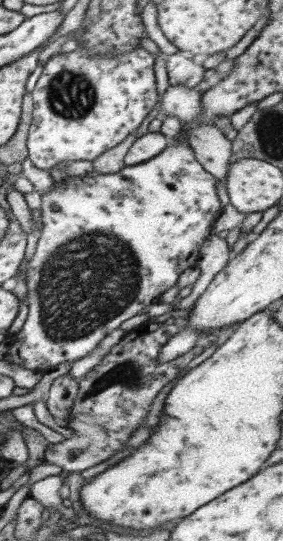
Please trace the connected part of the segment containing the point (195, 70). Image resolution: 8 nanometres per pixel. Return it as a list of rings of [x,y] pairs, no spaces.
[[[176,53],[166,56],[169,85],[184,85],[194,88],[204,75],[202,65],[197,65],[191,56]]]

